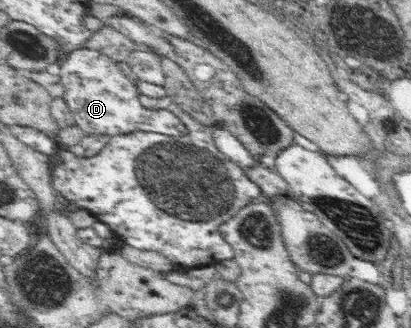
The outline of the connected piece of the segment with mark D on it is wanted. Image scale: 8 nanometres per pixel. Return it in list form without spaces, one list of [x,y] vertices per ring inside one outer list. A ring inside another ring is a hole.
[[[84,46],[67,54],[67,58],[60,63],[61,82],[64,87],[62,98],[68,103],[72,111],[75,124],[84,131],[84,135],[108,135],[128,134],[141,130],[142,132],[156,132],[170,137],[179,137],[188,134],[186,125],[170,110],[150,110],[140,103],[139,90],[134,82],[131,82],[118,68],[118,63],[112,58],[102,54],[98,50]]]

